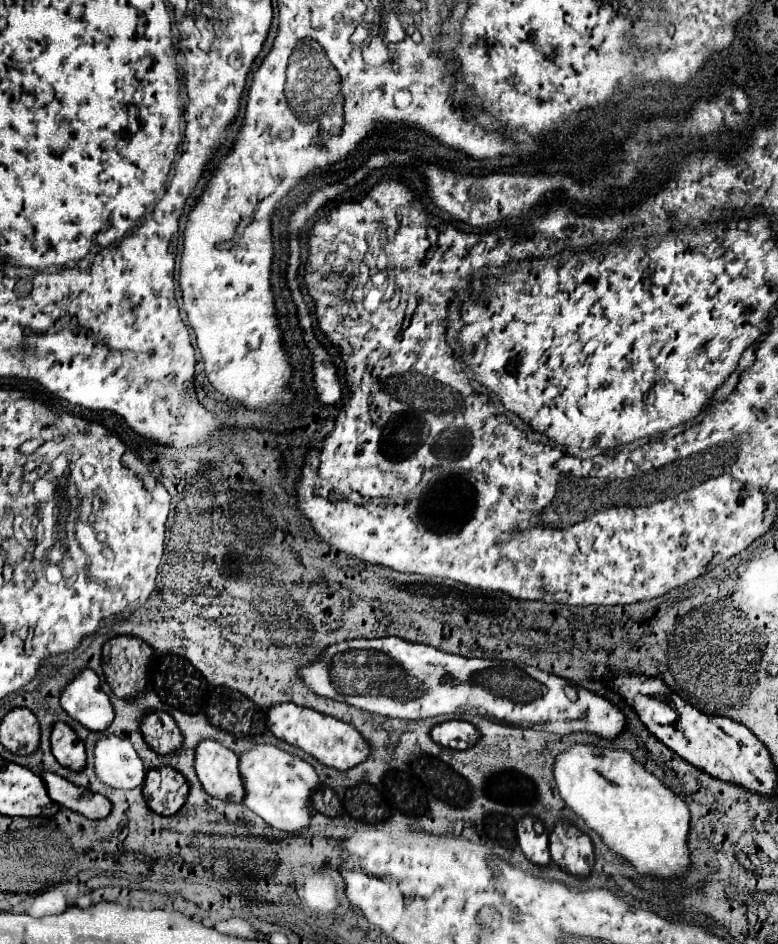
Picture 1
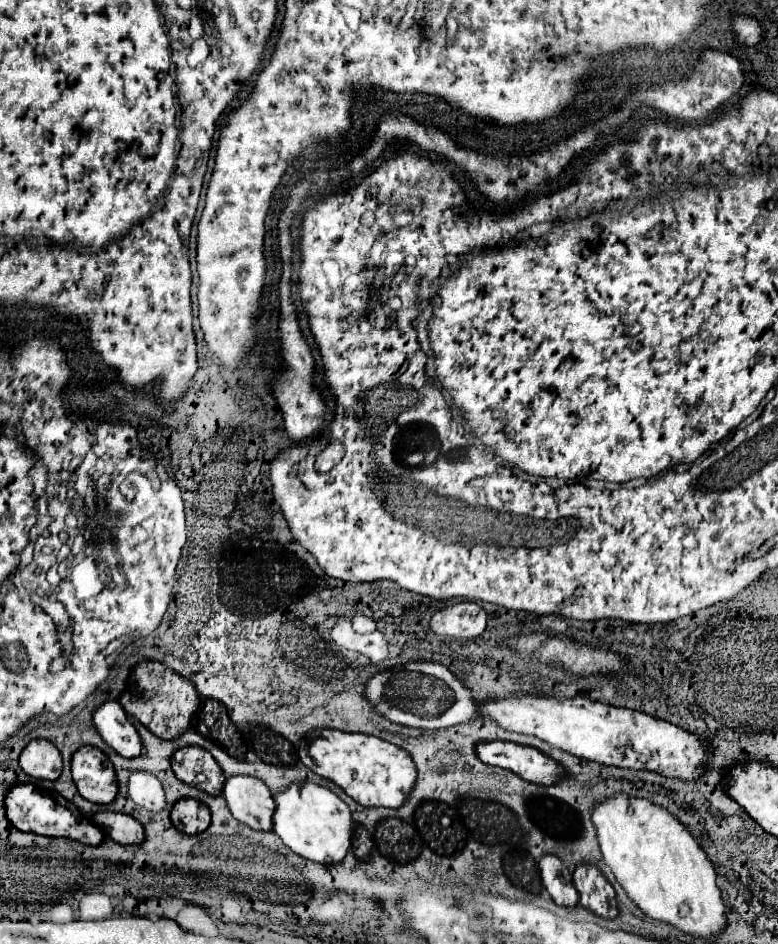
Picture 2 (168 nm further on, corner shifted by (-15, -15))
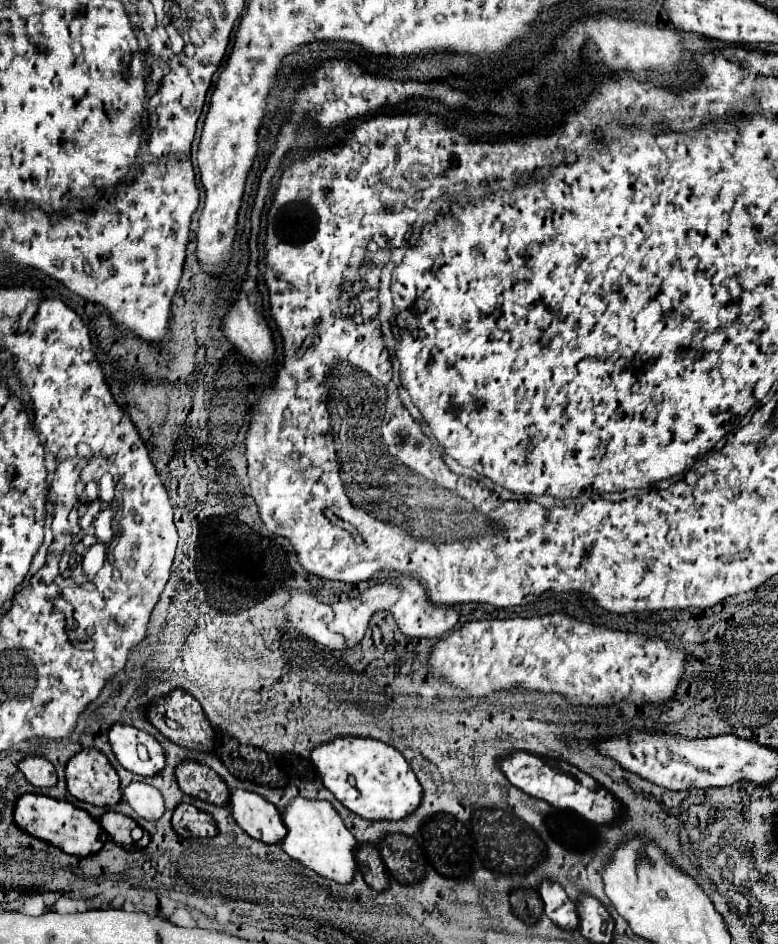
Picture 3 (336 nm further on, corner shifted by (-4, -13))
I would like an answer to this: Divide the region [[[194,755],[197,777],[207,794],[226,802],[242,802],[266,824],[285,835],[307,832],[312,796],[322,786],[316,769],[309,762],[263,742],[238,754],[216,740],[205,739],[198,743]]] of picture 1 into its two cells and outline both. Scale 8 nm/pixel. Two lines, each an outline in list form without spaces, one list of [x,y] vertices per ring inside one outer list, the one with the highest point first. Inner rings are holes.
[[[205,739],[195,749],[195,769],[203,789],[226,802],[243,803],[244,779],[239,771],[239,754],[216,740]]]
[[[263,742],[254,744],[252,749],[239,754],[239,771],[241,779],[244,779],[245,798],[243,805],[261,816],[262,820],[272,828],[281,830],[285,835],[299,835],[307,832],[310,822],[312,796],[321,788],[321,781],[316,769],[298,756],[281,750],[276,745]]]

